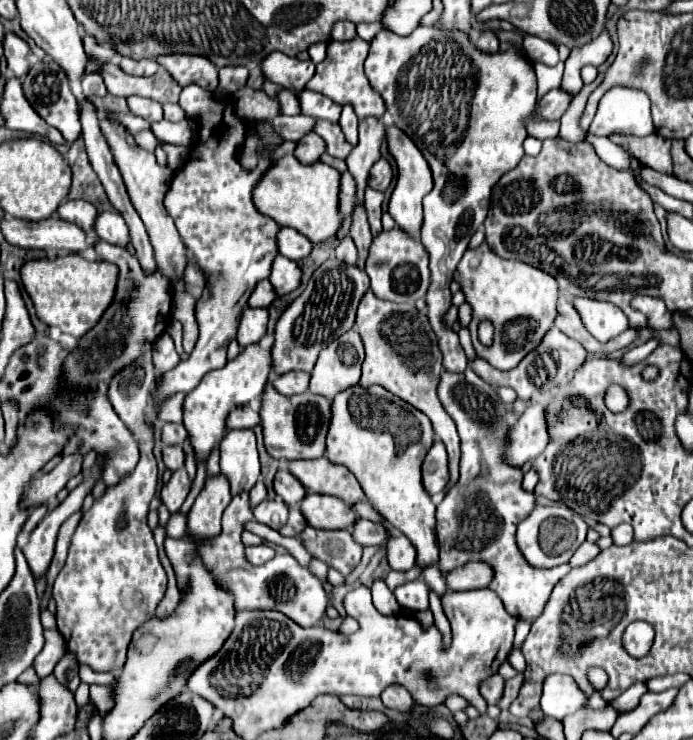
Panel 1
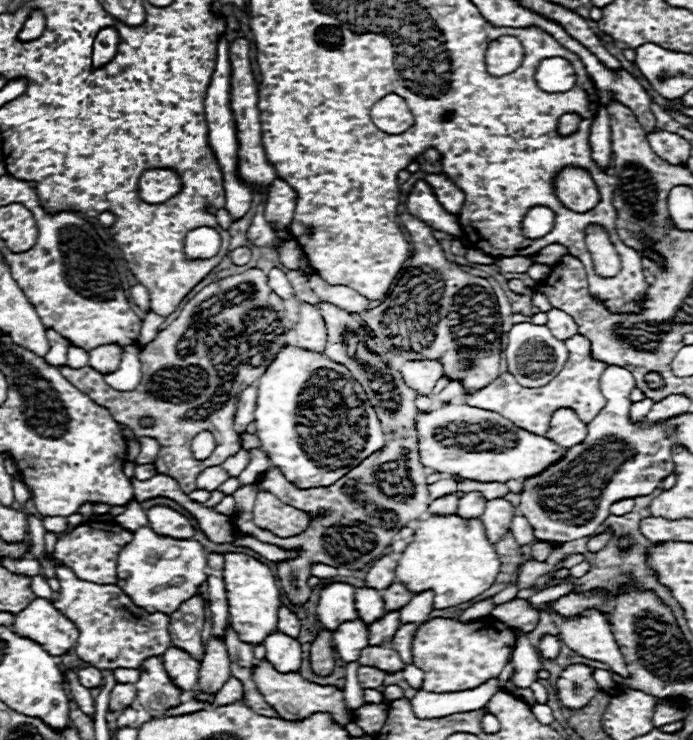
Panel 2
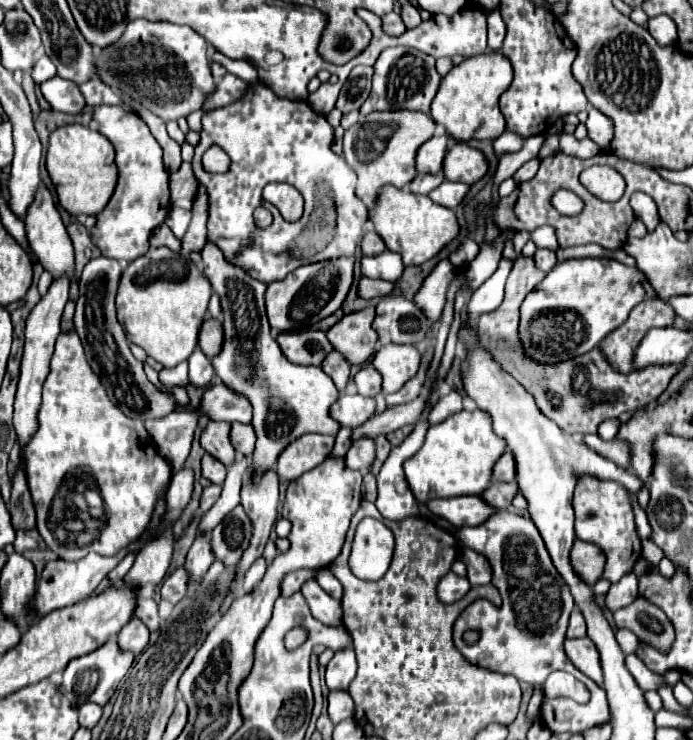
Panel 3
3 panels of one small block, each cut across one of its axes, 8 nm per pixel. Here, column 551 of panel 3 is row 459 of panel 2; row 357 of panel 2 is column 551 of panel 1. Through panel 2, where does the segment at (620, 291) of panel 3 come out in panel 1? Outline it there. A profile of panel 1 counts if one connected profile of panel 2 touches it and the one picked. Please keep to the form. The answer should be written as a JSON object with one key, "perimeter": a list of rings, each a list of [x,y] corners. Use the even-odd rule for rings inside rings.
{"perimeter":[[[482,242],[476,250],[464,252],[454,280],[460,284],[466,302],[472,306],[472,322],[468,330],[472,334],[474,350],[498,370],[514,368],[516,362],[538,346],[554,322],[558,298],[556,280],[534,266],[496,256],[486,242]],[[480,320],[490,320],[494,324],[494,344],[490,348],[484,348],[476,338],[476,326]]]}

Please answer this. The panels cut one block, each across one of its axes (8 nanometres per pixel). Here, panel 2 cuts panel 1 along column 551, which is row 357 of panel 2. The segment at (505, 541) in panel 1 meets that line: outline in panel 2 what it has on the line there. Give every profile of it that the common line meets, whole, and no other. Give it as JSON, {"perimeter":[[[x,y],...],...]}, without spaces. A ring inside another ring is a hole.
{"perimeter":[[[574,334],[572,338],[568,338],[566,346],[568,346],[568,360],[562,372],[554,380],[550,380],[550,384],[540,388],[526,388],[520,386],[510,372],[504,372],[488,386],[476,390],[474,394],[466,394],[462,400],[470,406],[498,412],[500,416],[512,420],[512,424],[516,424],[518,428],[524,428],[538,436],[544,436],[548,432],[550,416],[554,414],[556,408],[574,408],[574,412],[578,412],[578,418],[582,418],[584,424],[588,424],[606,404],[606,398],[600,392],[600,376],[608,364],[592,358],[592,344],[582,334]]]}

